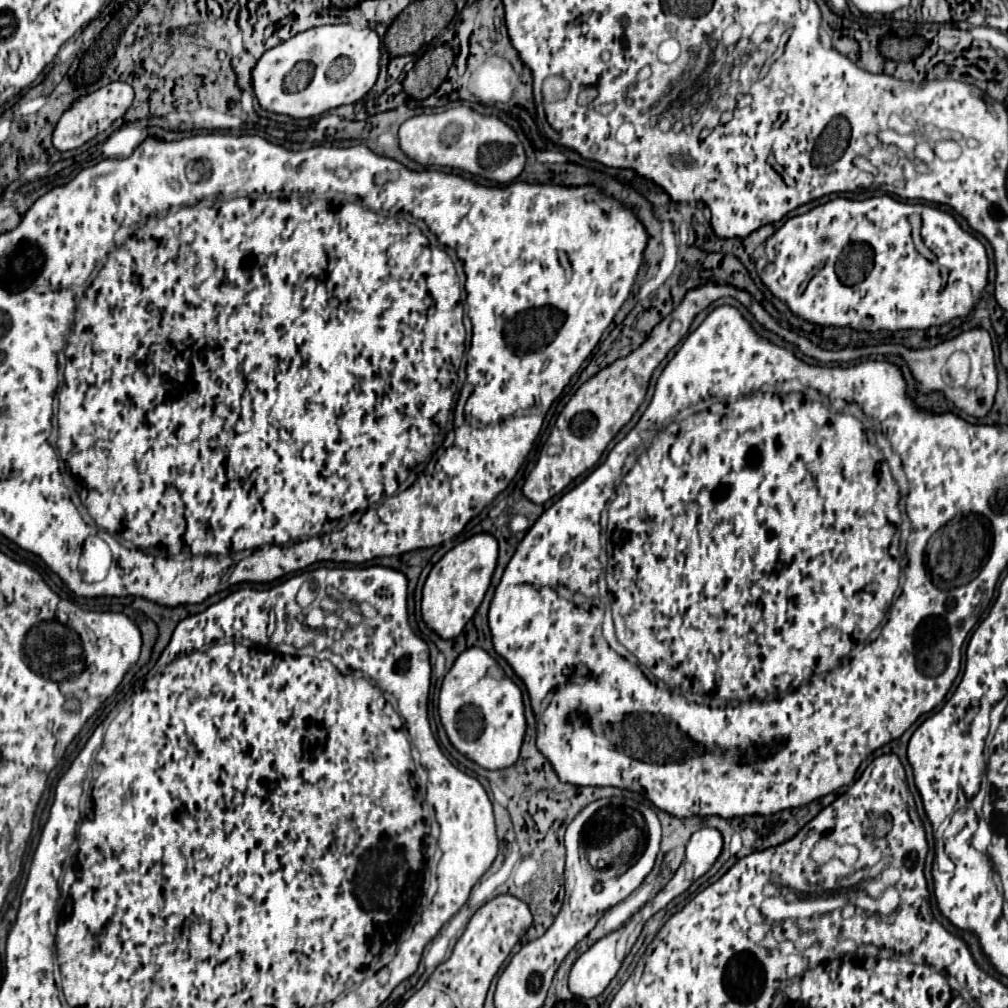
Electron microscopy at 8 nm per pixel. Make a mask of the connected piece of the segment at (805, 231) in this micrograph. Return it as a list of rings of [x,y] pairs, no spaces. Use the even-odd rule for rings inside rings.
[[[879,195],[879,197],[869,197],[863,201],[853,201],[853,199],[845,199],[845,197],[837,197],[829,203],[823,203],[815,209],[811,209],[805,215],[799,217],[791,217],[779,231],[775,231],[767,243],[765,243],[765,257],[761,257],[757,261],[757,275],[761,277],[761,281],[765,283],[765,287],[783,303],[787,303],[787,307],[791,309],[793,315],[809,321],[809,323],[817,323],[817,325],[827,325],[827,327],[851,327],[855,331],[903,331],[903,329],[929,329],[929,327],[941,327],[945,323],[949,323],[955,317],[967,317],[971,313],[971,309],[975,307],[975,303],[981,299],[981,293],[987,285],[987,253],[985,247],[981,245],[979,239],[975,239],[971,233],[963,231],[957,221],[949,215],[943,213],[937,207],[929,207],[929,205],[921,205],[921,203],[905,203],[899,199],[893,199],[891,195]],[[911,213],[919,213],[923,219],[923,241],[929,249],[933,249],[935,261],[929,261],[925,257],[921,257],[915,247],[913,247],[913,239],[911,239],[911,225],[909,225],[909,215]]]

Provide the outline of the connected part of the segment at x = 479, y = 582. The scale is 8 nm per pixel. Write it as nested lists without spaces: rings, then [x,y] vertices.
[[[479,533],[447,551],[431,569],[423,585],[421,615],[431,631],[441,639],[455,639],[481,605],[497,565],[497,541],[489,533]]]

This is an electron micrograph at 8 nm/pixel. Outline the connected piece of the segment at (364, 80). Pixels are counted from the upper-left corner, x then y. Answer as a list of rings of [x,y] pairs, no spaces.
[[[313,27],[267,51],[251,69],[251,83],[261,109],[295,119],[309,119],[365,97],[377,81],[379,57],[381,39],[369,27]]]

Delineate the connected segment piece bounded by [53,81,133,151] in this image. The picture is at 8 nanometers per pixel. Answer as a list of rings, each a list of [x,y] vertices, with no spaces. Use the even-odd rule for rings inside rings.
[[[111,83],[91,95],[81,97],[67,113],[63,113],[63,117],[59,119],[55,131],[53,131],[53,145],[59,151],[69,151],[69,149],[77,149],[83,143],[87,143],[89,139],[93,139],[95,135],[103,133],[105,129],[111,127],[111,123],[115,119],[121,119],[125,115],[125,111],[131,107],[133,103],[133,89],[127,83]]]

